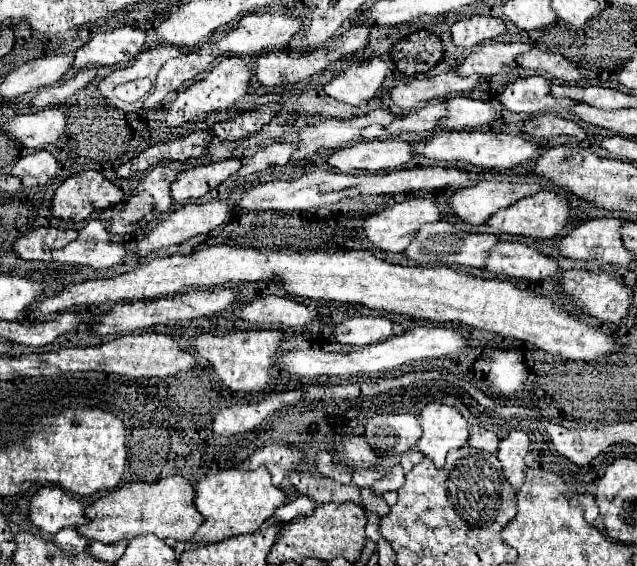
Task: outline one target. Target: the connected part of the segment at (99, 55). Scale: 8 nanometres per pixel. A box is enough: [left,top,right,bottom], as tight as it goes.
[72,28,146,68]

